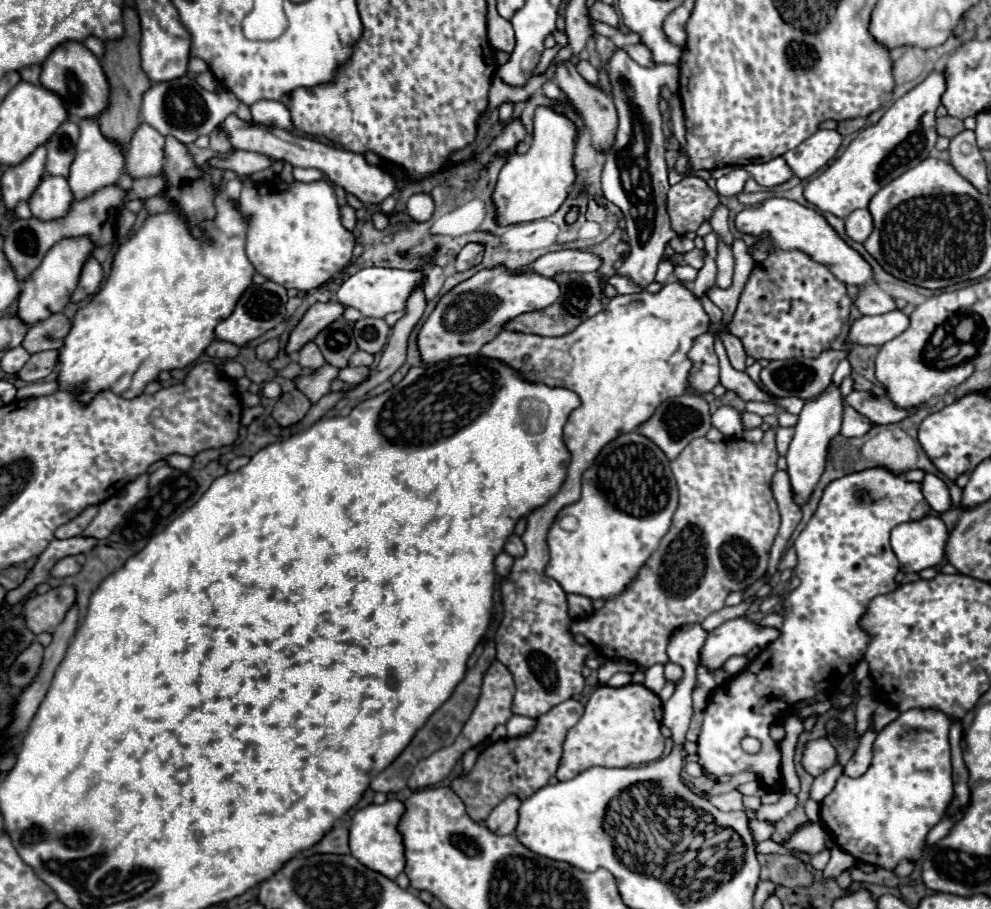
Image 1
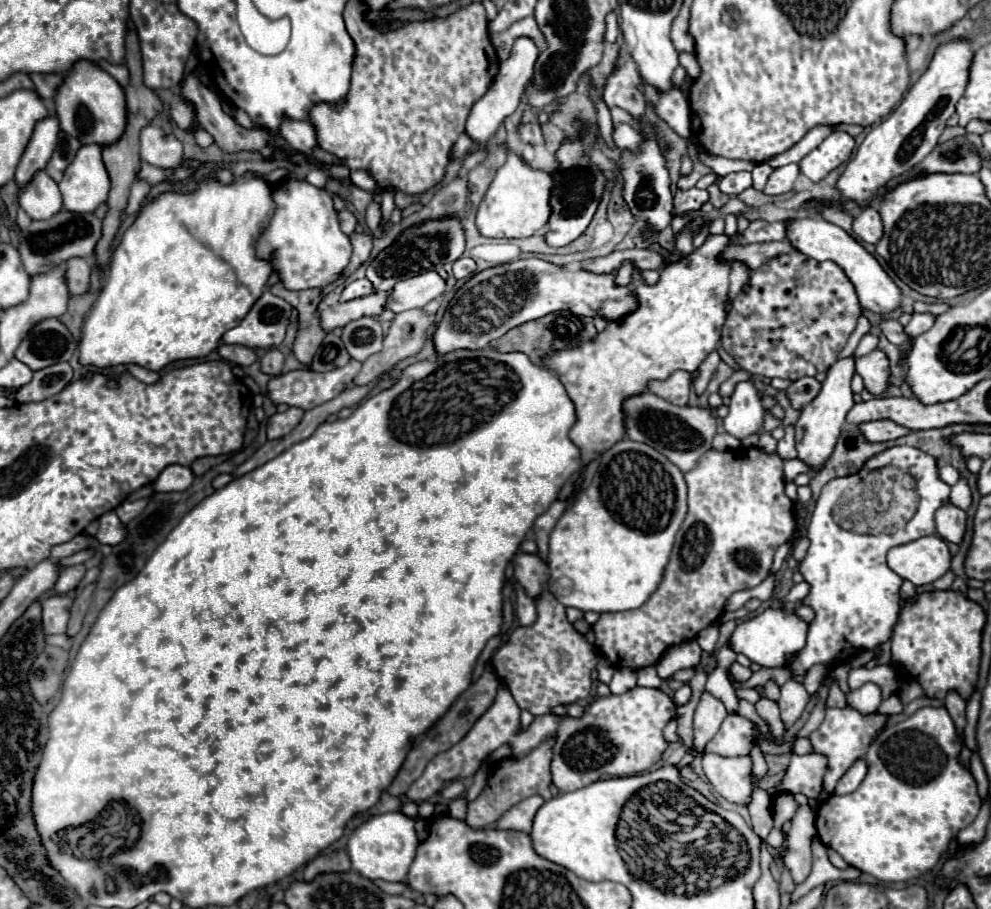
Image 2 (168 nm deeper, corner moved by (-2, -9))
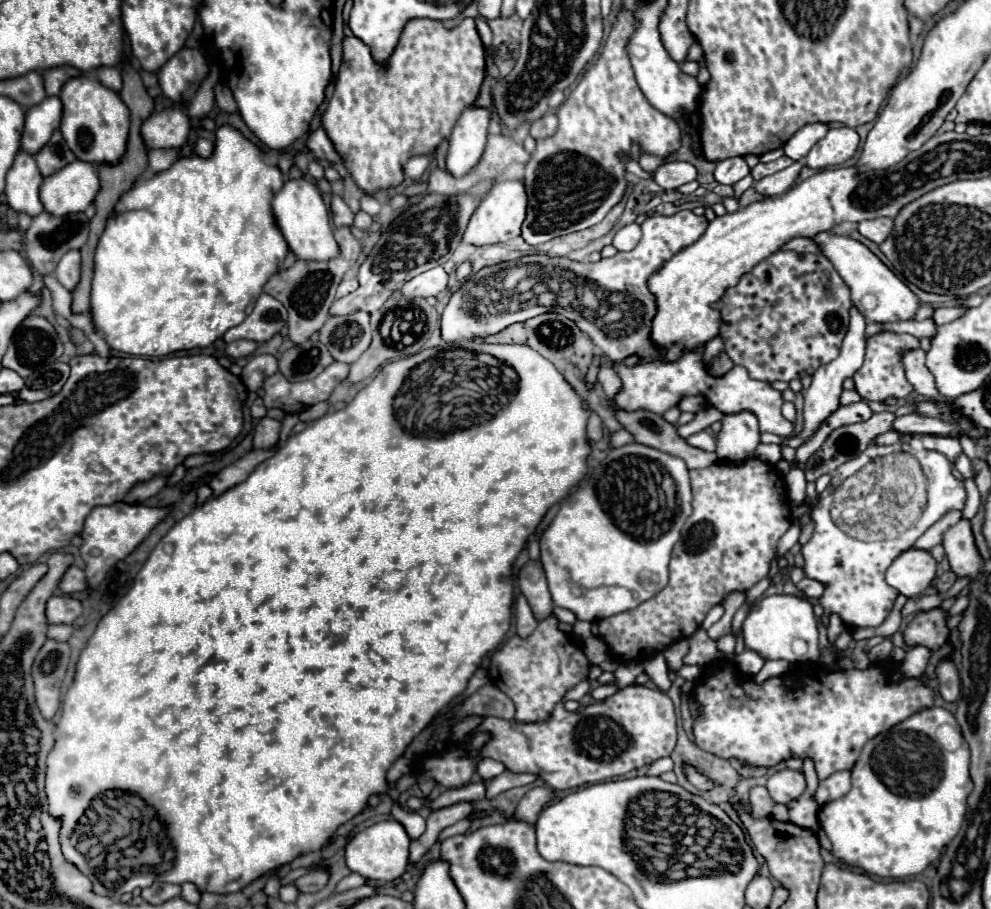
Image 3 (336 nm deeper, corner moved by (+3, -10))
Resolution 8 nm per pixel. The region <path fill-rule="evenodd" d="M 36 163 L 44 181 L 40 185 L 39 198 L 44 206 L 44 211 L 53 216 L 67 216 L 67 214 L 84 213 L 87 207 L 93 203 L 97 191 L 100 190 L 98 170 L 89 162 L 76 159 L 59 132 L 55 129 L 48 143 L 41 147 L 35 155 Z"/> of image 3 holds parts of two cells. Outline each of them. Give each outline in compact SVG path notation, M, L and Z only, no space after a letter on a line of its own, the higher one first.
M55 129L48 143L37 151L35 159L41 176L48 177L57 170L64 169L64 166L71 165L76 160L76 156L68 149L59 129Z
M74 160L64 169L44 177L39 198L44 211L53 216L84 213L100 190L98 170L89 162Z

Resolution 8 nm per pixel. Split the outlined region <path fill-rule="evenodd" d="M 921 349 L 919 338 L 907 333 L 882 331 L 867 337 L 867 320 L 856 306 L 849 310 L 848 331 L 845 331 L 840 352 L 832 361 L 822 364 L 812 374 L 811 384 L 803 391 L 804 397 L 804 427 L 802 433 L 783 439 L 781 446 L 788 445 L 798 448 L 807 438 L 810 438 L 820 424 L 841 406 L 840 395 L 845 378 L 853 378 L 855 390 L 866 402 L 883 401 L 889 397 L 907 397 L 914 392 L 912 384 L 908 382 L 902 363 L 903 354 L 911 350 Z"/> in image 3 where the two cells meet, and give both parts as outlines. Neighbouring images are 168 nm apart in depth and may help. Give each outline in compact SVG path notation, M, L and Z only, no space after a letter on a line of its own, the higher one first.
M851 306L849 310L849 325L848 331L845 331L843 342L841 342L840 352L836 358L833 358L832 361L822 364L812 374L811 384L808 389L803 391L804 397L804 427L802 433L798 435L793 435L790 438L783 439L781 446L788 445L791 448L798 448L802 445L807 438L810 438L820 424L838 409L838 406L841 406L840 395L842 394L842 383L845 378L851 378L859 368L862 367L865 354L866 354L866 345L867 345L867 320L866 317L861 314L860 310L856 306Z
M882 331L867 337L865 360L861 368L852 376L855 390L866 402L883 401L889 397L907 397L914 392L908 382L902 363L903 354L921 349L919 338L907 333Z

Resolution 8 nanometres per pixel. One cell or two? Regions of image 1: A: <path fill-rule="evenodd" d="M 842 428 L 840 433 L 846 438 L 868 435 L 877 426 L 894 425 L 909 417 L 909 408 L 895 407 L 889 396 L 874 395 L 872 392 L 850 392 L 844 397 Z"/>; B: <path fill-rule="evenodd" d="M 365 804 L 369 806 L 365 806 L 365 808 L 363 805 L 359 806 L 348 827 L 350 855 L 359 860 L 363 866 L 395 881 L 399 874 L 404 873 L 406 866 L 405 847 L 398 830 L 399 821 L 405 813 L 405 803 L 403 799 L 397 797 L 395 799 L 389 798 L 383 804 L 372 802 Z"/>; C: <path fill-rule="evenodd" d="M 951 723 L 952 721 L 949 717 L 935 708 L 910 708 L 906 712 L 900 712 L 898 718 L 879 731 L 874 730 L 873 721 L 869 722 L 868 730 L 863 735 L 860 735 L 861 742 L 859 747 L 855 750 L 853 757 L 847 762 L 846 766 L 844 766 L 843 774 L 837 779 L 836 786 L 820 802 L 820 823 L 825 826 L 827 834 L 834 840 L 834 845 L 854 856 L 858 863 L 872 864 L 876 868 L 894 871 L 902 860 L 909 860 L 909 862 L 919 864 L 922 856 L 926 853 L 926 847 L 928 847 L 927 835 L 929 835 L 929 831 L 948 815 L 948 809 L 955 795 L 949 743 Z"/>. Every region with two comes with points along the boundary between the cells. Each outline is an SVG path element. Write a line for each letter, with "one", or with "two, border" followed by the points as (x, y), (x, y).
A: two, border (846, 405), (850, 405), (862, 413), (875, 427)
B: one
C: two, border (877, 731), (872, 741), (872, 757), (868, 767), (858, 777), (843, 774)

